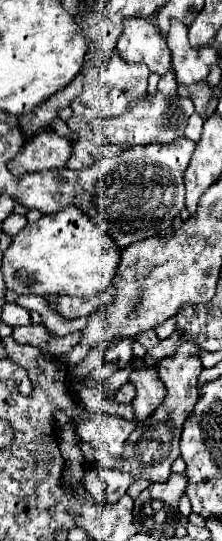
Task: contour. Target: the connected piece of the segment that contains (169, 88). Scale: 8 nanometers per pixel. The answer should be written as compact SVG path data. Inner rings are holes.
M166 74L166 78L160 78L158 82L158 90L164 94L164 96L170 96L170 94L176 94L176 82L174 82L174 74Z

